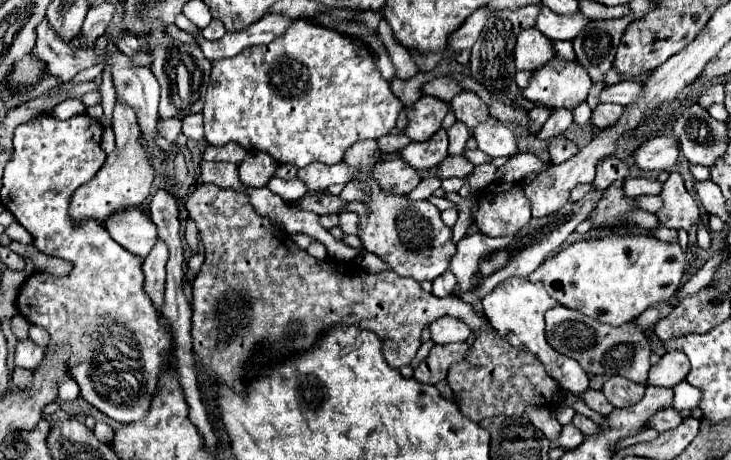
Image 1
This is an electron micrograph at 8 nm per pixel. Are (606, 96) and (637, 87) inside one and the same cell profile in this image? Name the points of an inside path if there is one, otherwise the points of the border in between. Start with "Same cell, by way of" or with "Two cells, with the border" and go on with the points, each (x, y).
Same cell, by way of (622, 90)

